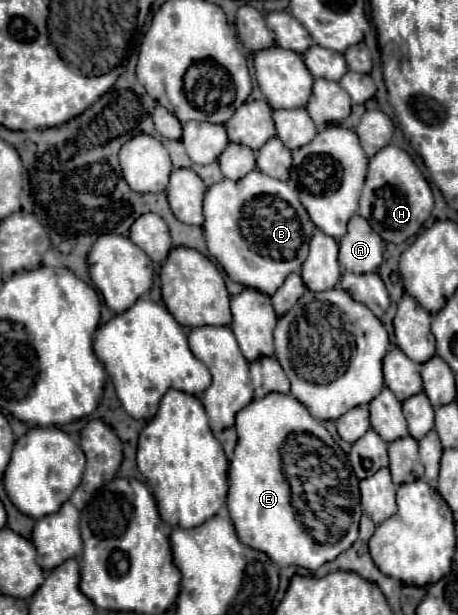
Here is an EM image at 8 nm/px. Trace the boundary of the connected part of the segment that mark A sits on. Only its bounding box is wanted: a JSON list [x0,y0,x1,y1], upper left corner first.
[338,215,382,273]

